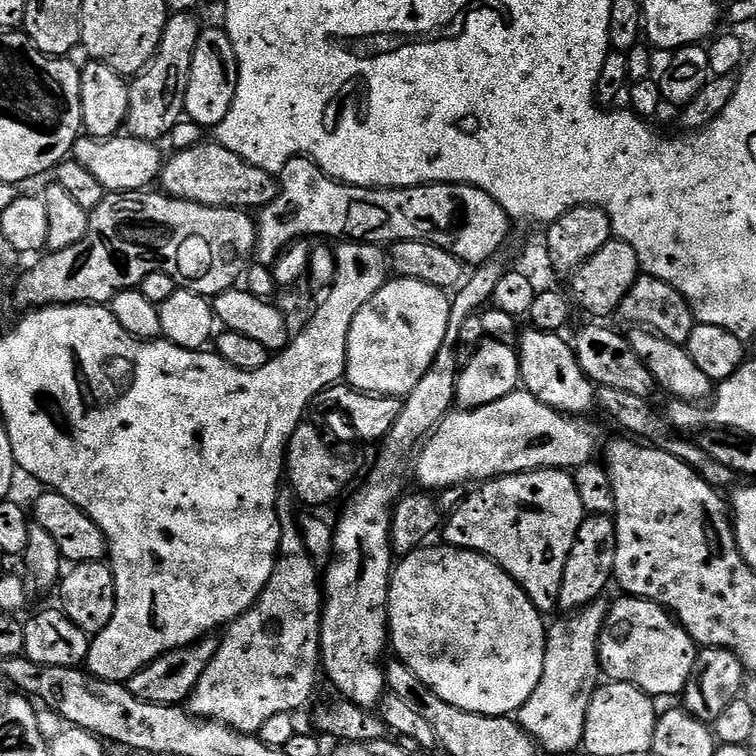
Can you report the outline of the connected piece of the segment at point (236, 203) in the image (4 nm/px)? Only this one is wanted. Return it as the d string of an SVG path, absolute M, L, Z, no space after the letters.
M197 142L190 148L181 148L173 151L171 153L173 156L169 160L167 157L163 161L158 184L167 195L186 202L210 206L211 208L243 208L245 210L256 208L255 210L263 210L267 204L274 202L274 198L280 192L280 185L273 173L266 170L258 170L258 166L250 166L250 162L238 158L238 154L226 150L226 146L215 142L204 143Z

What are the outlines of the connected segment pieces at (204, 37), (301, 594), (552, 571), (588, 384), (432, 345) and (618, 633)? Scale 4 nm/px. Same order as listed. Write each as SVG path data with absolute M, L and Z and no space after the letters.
M220 26L205 27L198 38L198 46L194 46L194 62L190 62L190 78L184 99L187 119L201 129L215 129L224 121L226 114L230 114L237 86L238 62L228 33Z
M284 486L281 487L279 494L276 496L276 513L278 514L278 518L280 519L280 541L278 542L278 554L276 555L276 561L274 562L274 574L270 574L270 582L266 582L266 586L262 590L262 594L256 599L254 602L254 606L249 612L243 612L237 620L232 621L231 624L227 625L226 631L223 633L225 634L224 637L219 637L217 646L216 646L216 653L214 654L214 658L210 658L210 666L206 666L206 670L202 674L202 678L198 678L198 686L194 686L194 690L192 691L192 695L188 697L186 701L186 708L187 711L191 712L194 716L199 716L202 720L217 720L219 724L228 724L234 730L238 730L239 732L246 732L249 734L256 734L259 733L260 727L262 726L262 722L267 722L270 717L274 714L282 714L283 712L290 712L295 713L297 711L296 708L300 708L303 706L304 703L307 702L308 699L312 696L312 691L316 688L316 672L318 676L318 669L321 667L320 662L320 614L322 611L322 580L321 577L318 575L318 564L317 561L312 559L311 554L306 550L306 544L304 539L300 534L300 526L298 523L298 511L296 512L296 508L298 509L298 501L295 496L292 495L292 489Z
M539 468L535 474L520 472L516 476L498 476L495 480L481 483L477 488L480 489L477 492L469 491L465 495L464 501L447 513L446 519L442 524L443 543L454 548L464 548L467 552L477 552L480 556L486 557L487 560L494 561L503 572L510 574L510 578L514 578L516 585L528 595L530 602L541 614L557 611L558 594L562 590L562 570L566 570L566 558L570 558L570 550L574 546L574 538L578 534L578 526L582 526L586 515L582 506L582 498L578 498L578 490L574 486L571 475L559 468Z
M528 330L518 340L520 357L520 382L523 391L534 394L538 402L550 406L555 412L563 412L577 418L583 412L593 411L596 403L596 388L588 375L578 366L573 345L564 341L563 335L554 332L537 332Z
M389 279L387 284L358 310L350 326L348 370L346 380L358 392L374 396L403 398L422 382L422 374L430 370L446 326L452 301L443 288L435 288L421 280Z
M621 595L621 600L612 600L606 622L602 626L602 634L598 642L598 658L601 673L609 681L617 684L633 684L648 696L679 697L690 678L692 668L696 665L698 646L690 638L687 630L677 622L672 613L654 600L642 600L638 596Z

